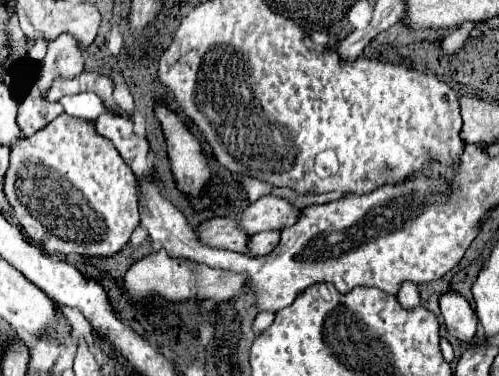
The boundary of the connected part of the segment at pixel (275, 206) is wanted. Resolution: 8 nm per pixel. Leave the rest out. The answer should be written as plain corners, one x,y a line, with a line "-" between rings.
269,194
243,210
239,226
251,236
263,230
281,230
285,226
293,226
295,220
299,220
299,212
303,212
303,208
293,206
281,196

